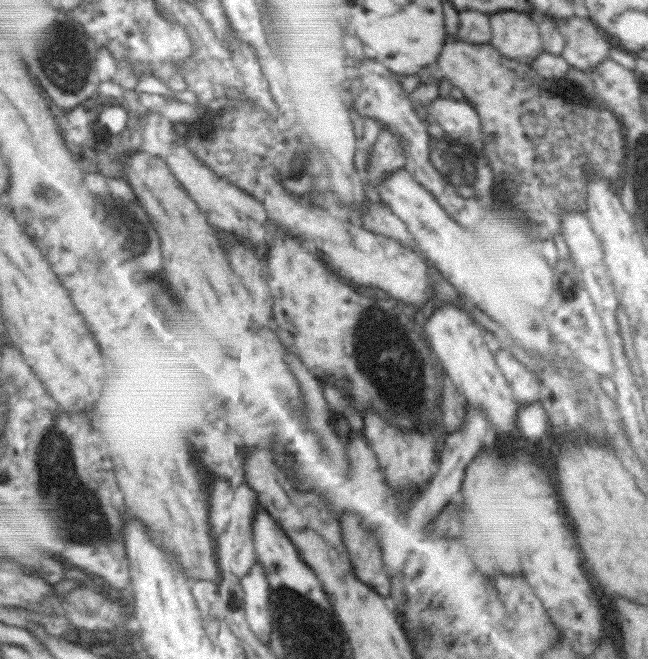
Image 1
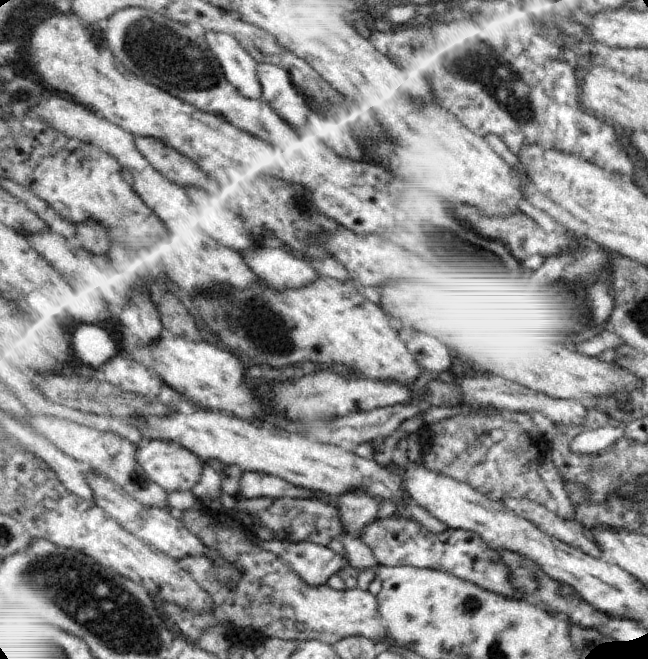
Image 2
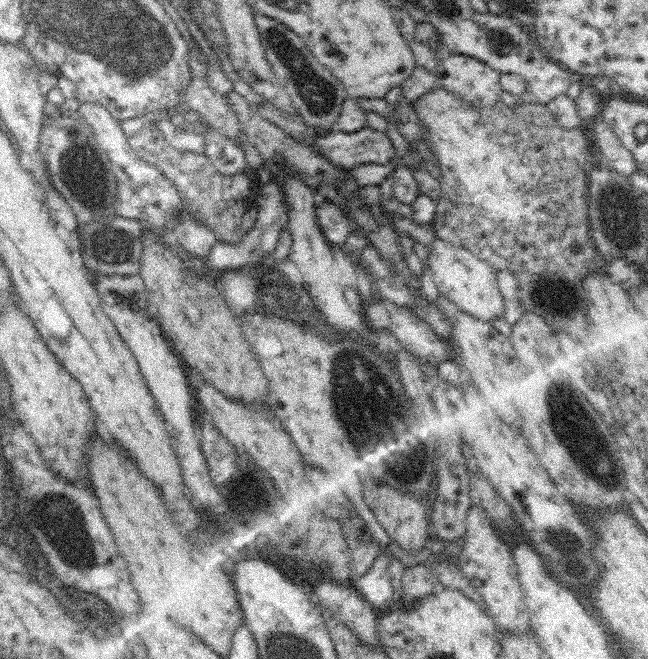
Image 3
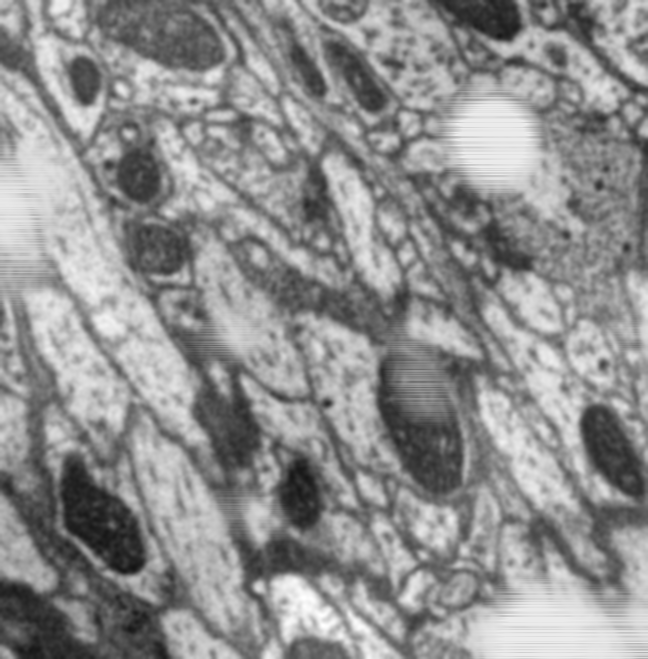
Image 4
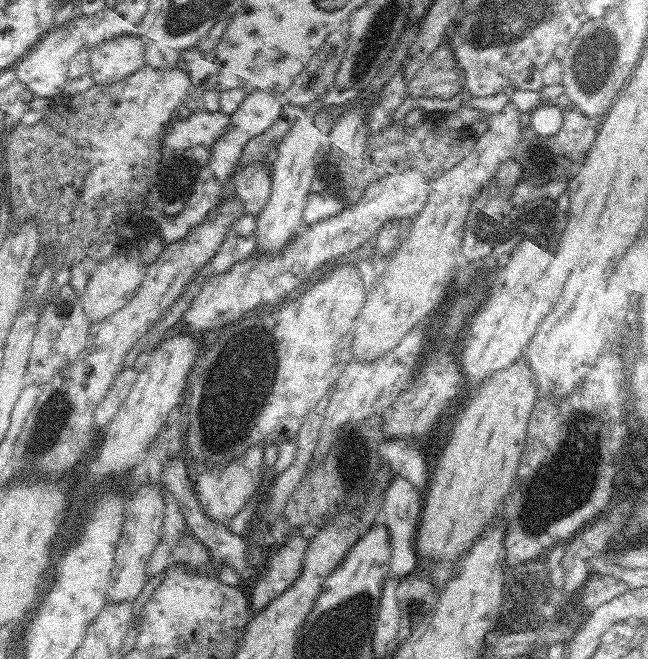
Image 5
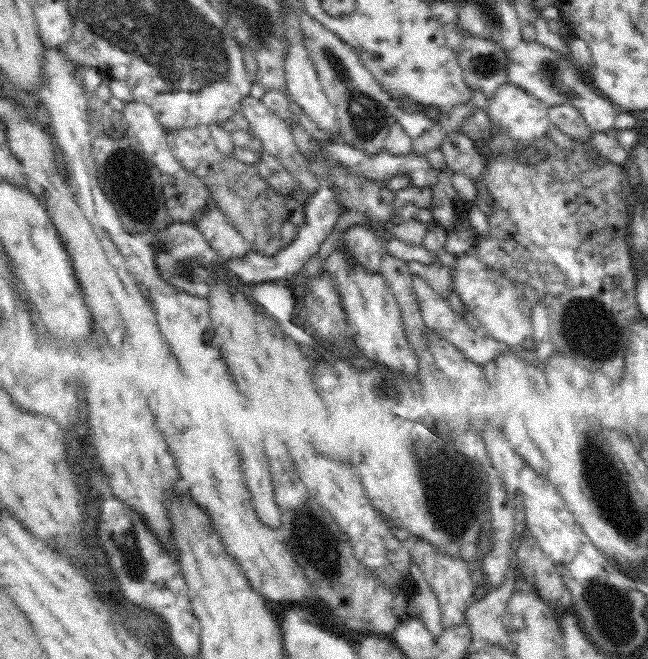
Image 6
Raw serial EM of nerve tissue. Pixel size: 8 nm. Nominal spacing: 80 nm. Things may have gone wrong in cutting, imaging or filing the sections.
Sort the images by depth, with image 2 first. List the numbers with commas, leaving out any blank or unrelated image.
2, 1, 5, 4, 3, 6

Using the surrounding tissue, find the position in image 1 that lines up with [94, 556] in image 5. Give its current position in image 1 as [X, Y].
[538, 542]

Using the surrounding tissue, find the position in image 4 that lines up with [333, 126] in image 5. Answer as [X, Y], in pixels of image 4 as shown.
[343, 131]

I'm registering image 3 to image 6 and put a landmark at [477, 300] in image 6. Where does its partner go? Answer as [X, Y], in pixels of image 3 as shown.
[442, 278]

